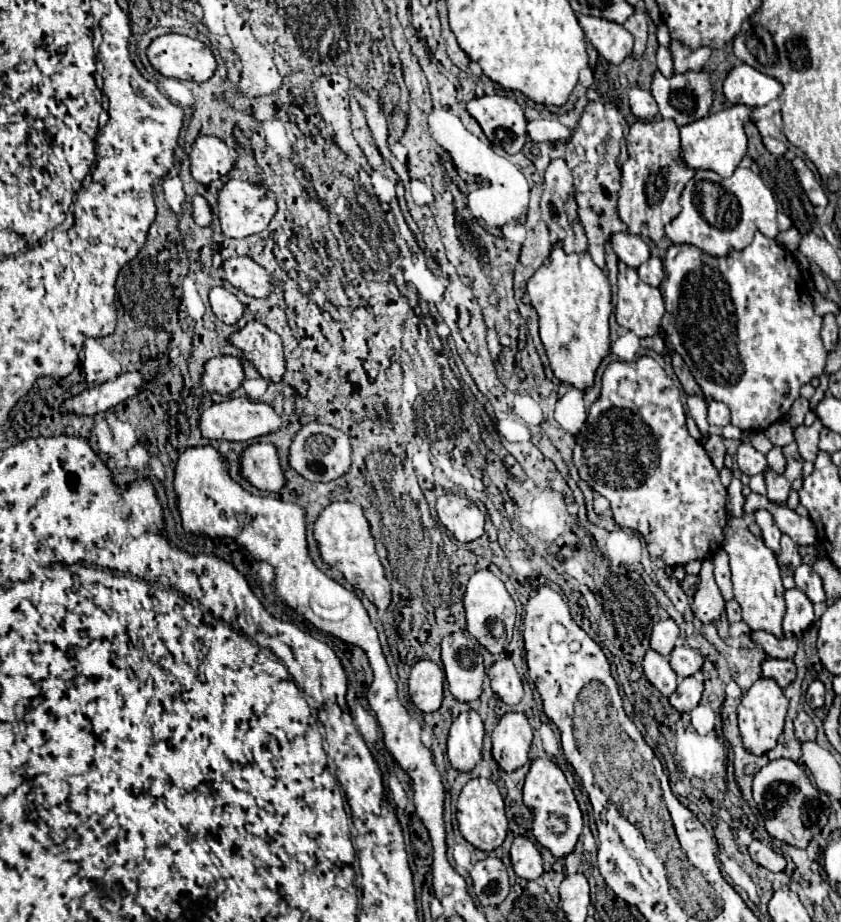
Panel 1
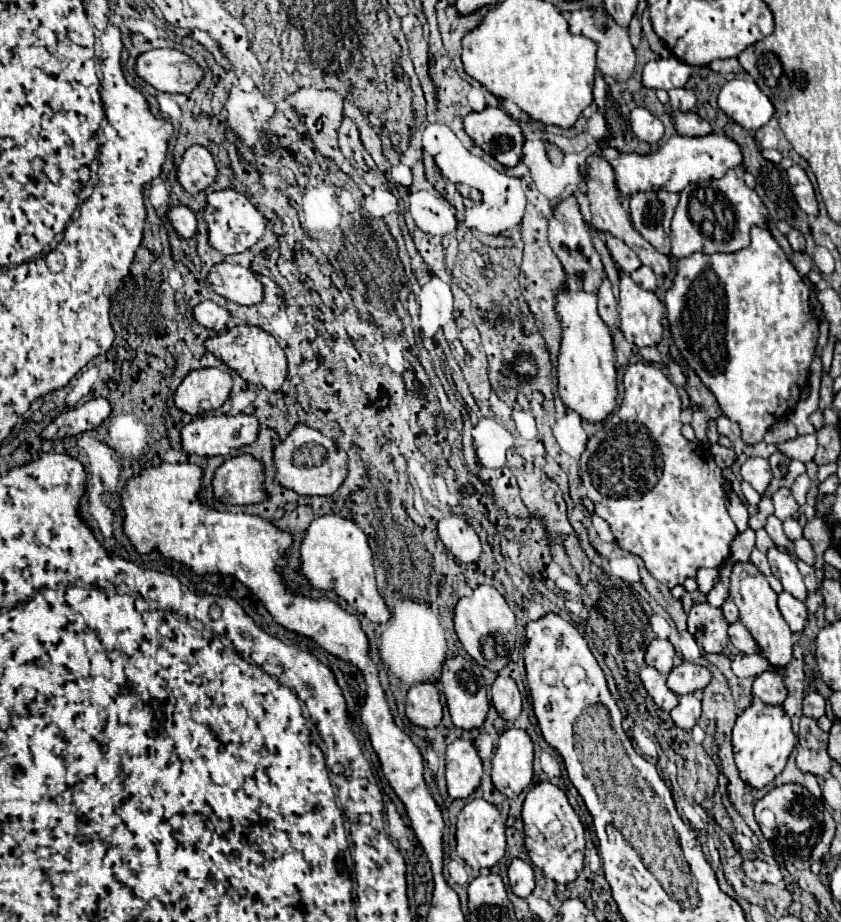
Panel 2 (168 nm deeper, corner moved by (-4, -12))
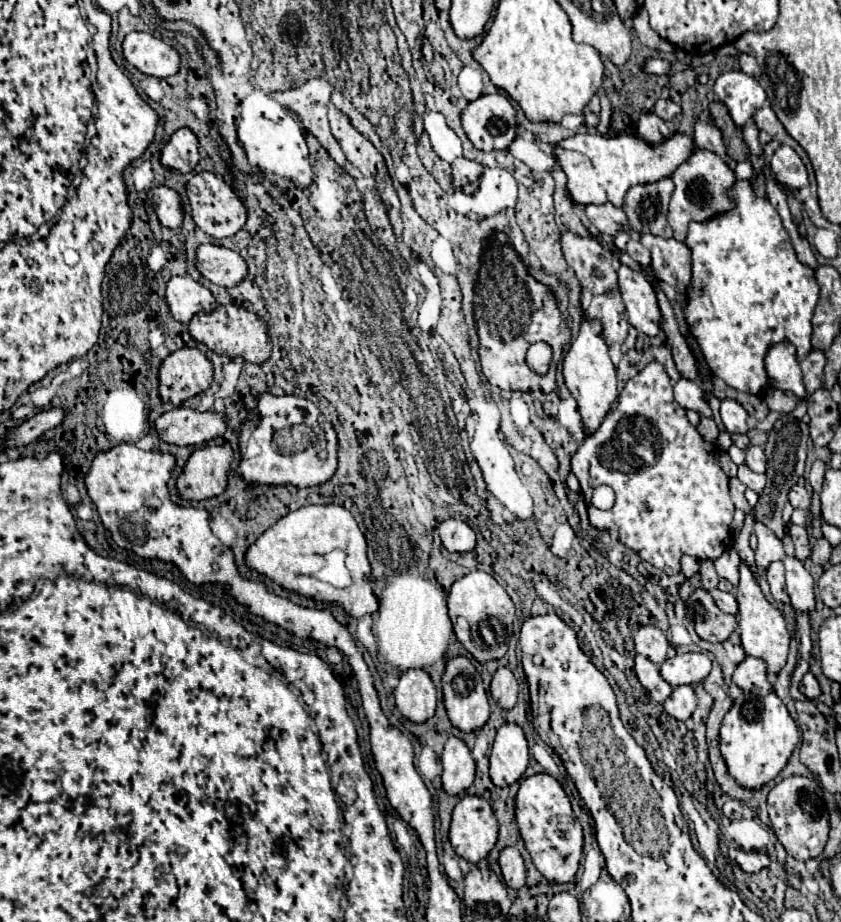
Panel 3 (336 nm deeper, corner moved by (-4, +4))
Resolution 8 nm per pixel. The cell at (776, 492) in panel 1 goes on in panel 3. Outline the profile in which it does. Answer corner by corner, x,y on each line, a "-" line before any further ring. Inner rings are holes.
795,484
791,488
791,492
787,494
787,500
791,502
793,508
805,508
805,510
809,508
809,492
799,484

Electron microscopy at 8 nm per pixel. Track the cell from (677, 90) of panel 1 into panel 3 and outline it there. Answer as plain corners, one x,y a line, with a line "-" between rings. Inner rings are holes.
695,120
695,144
697,144
697,148
705,148
705,150
711,150
711,152
719,154
721,158
727,160
727,164
731,168
735,168
735,160
731,160
725,154
723,136
721,136
719,128
715,128
715,124
709,124
709,122
703,122
703,120

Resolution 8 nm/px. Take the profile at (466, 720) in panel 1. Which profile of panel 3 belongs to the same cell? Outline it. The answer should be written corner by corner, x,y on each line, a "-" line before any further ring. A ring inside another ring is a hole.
449,736
447,742
445,742
445,748
443,748
443,754
441,754
441,764
443,764
443,788
445,792
457,796
457,794
463,794
475,780
475,760
471,758
471,750
467,748
467,744
459,738
459,736

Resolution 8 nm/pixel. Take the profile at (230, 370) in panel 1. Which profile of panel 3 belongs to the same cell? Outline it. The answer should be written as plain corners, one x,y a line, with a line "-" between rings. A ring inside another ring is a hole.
197,348
169,354
159,368
159,396
163,402
181,402
205,392
213,384
213,362

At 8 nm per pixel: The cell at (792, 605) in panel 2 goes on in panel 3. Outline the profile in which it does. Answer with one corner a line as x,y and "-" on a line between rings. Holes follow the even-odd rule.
773,562
767,568
767,580
771,586
771,594
779,604
791,604
791,598
787,596
787,588
785,588
785,568
783,562

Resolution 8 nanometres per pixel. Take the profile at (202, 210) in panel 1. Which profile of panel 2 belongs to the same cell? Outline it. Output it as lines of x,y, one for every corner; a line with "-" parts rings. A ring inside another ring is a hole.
173,206
167,212
169,222
173,224
175,232
179,238
193,238
197,232
197,220
195,214
191,212
191,208
187,206

